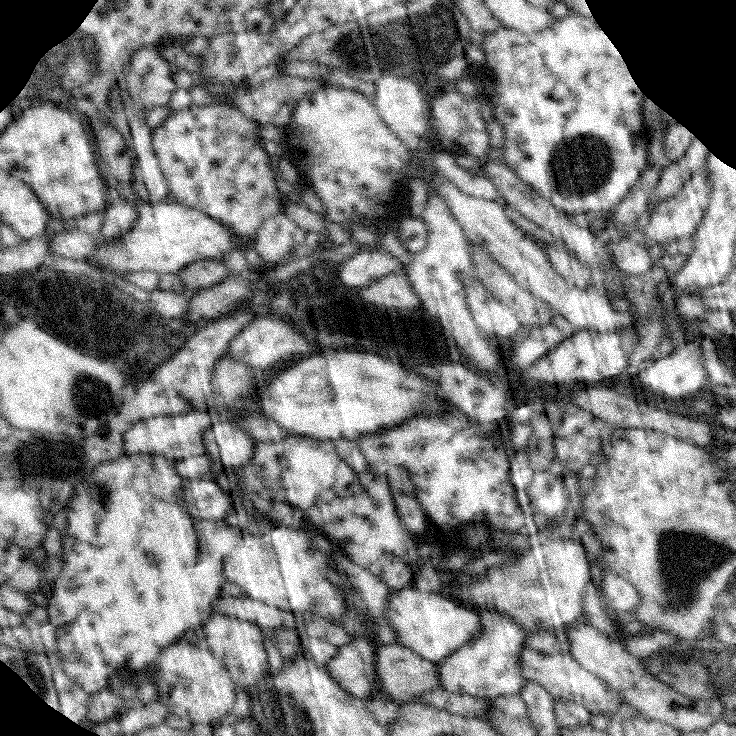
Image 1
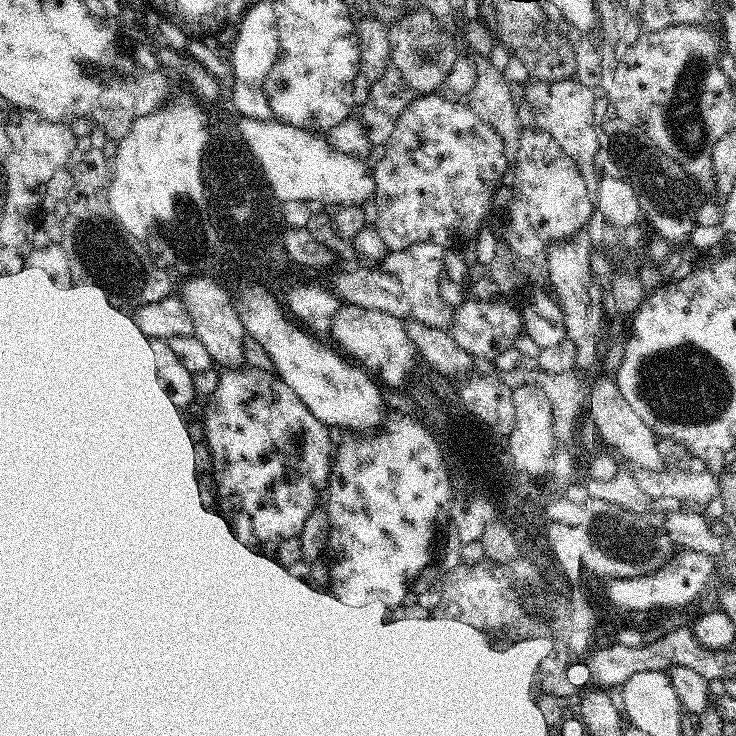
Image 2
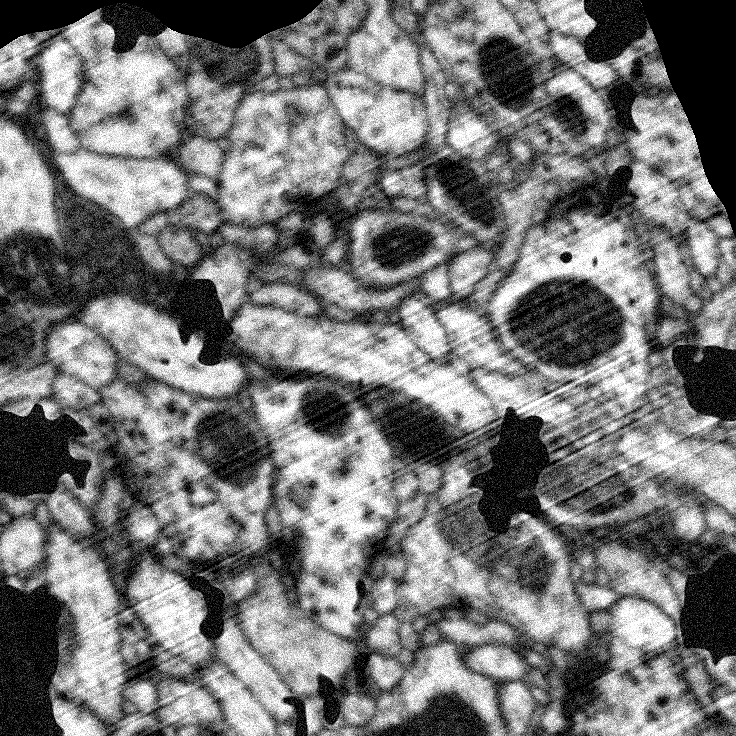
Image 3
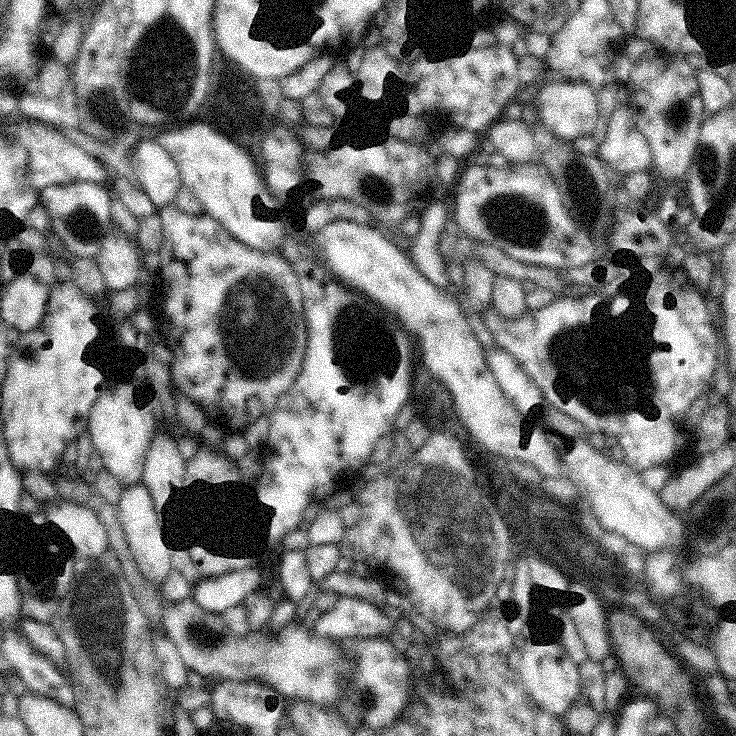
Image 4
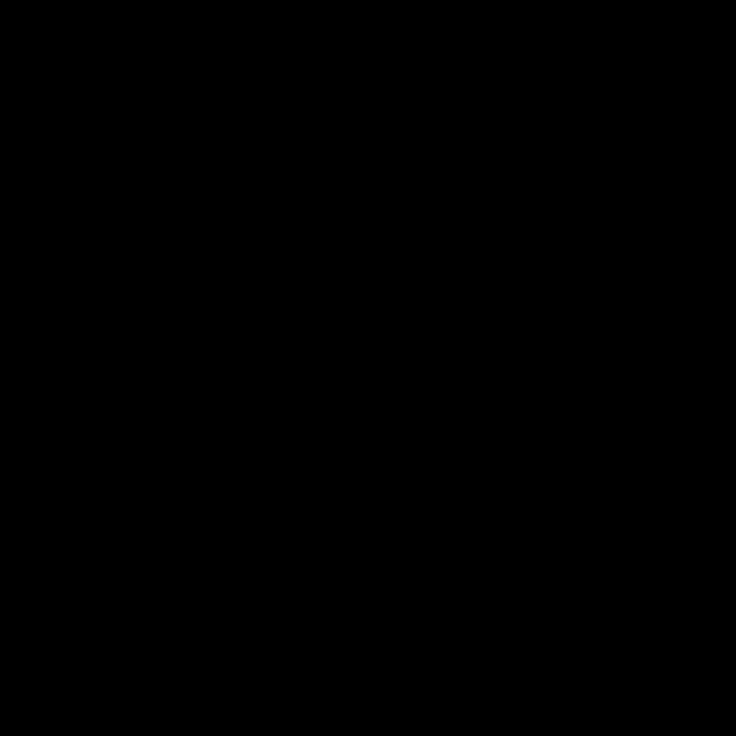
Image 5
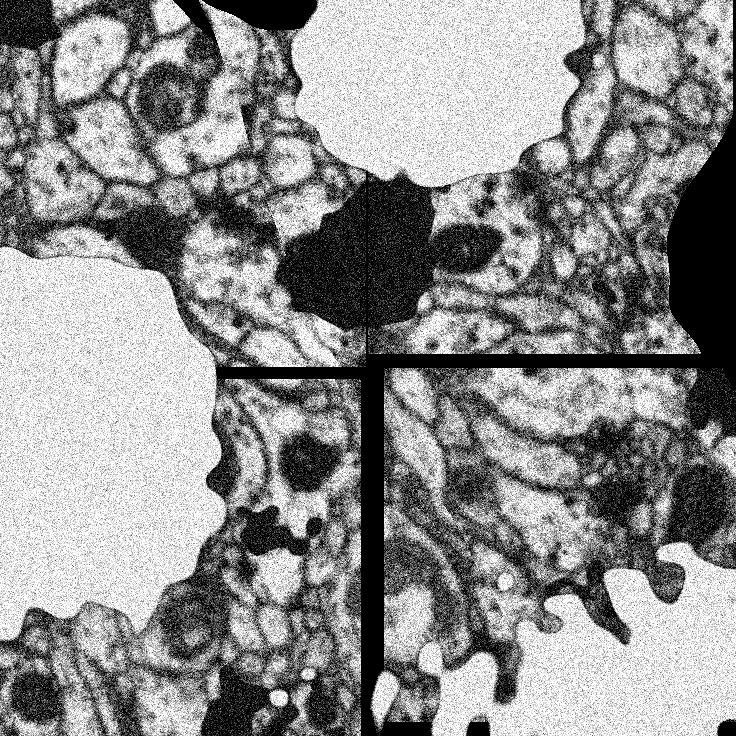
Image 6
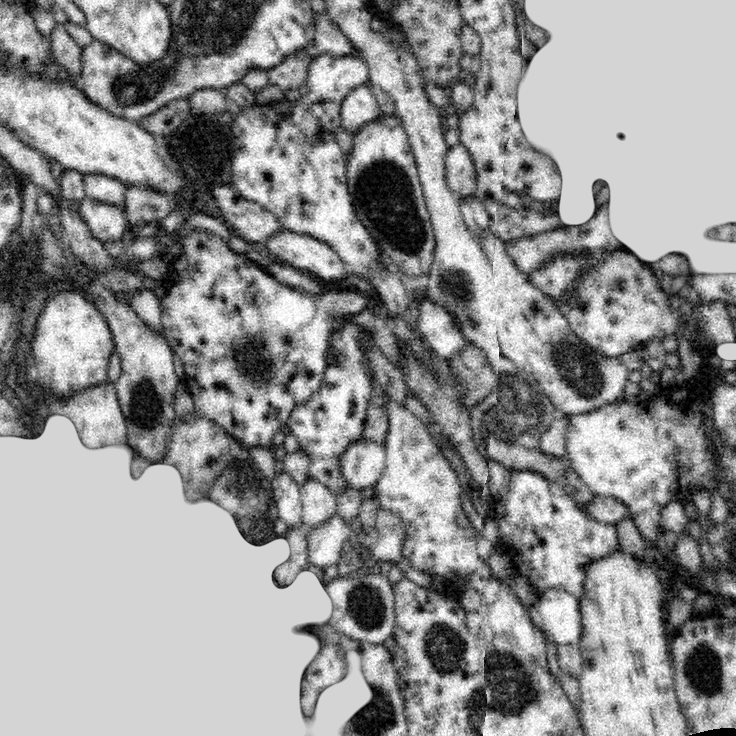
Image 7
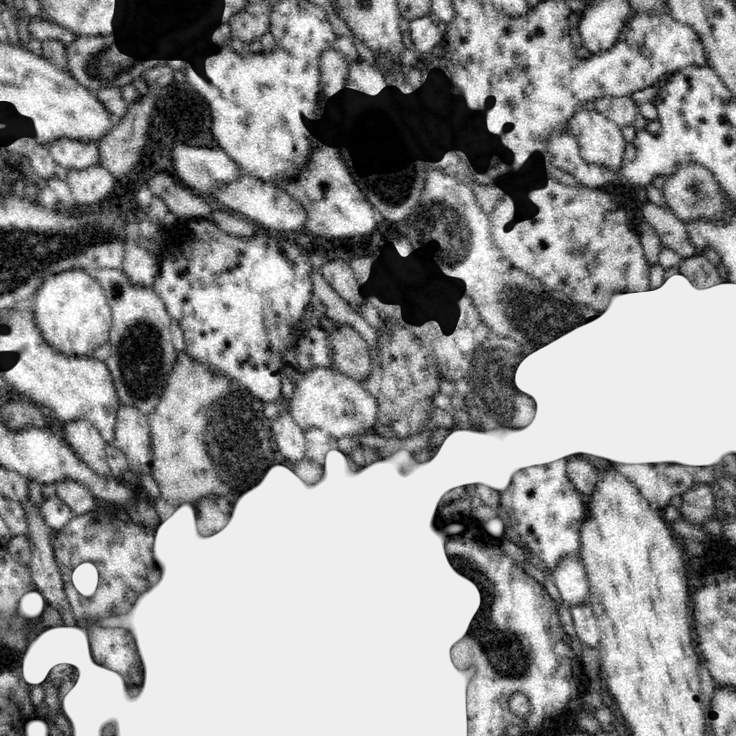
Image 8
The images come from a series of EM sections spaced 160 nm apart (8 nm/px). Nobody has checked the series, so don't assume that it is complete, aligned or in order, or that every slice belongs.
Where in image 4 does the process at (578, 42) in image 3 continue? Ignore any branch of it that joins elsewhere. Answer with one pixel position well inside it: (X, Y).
(718, 96)

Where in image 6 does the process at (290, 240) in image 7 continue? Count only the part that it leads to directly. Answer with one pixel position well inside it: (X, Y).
(267, 348)

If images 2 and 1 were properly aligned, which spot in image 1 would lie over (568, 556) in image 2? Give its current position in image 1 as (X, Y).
(583, 353)

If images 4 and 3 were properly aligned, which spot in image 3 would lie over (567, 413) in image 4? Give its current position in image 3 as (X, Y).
(541, 380)

